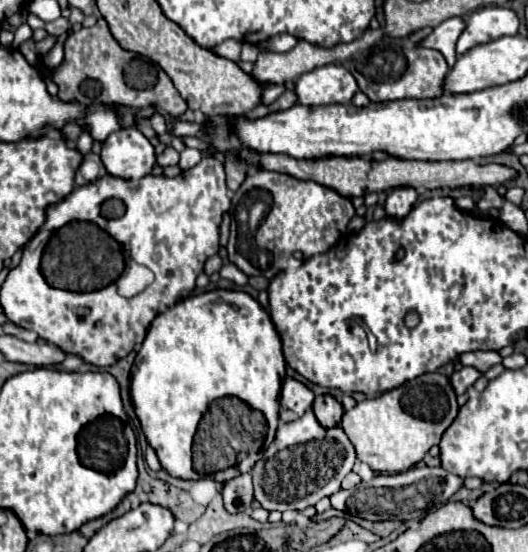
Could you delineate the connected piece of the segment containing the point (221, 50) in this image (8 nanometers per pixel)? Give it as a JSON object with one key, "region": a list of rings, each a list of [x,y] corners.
{"region":[[[227,39],[223,41],[221,45],[217,45],[213,49],[217,55],[223,55],[223,57],[229,57],[231,61],[239,61],[239,51],[241,51],[241,41],[235,41],[235,39]]]}

